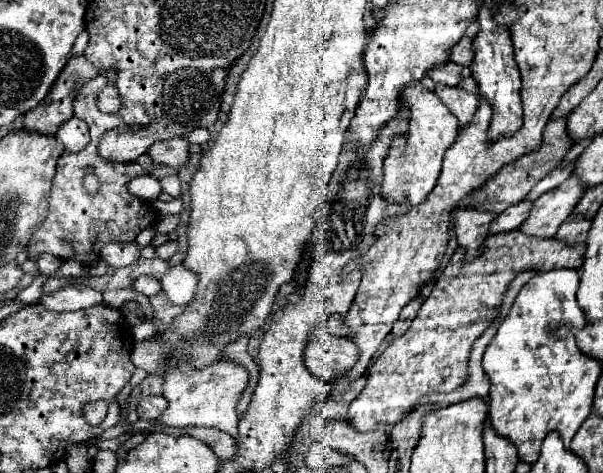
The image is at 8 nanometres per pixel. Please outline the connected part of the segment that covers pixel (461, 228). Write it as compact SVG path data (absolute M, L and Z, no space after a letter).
M456 209L450 213L448 223L458 239L458 245L466 249L466 259L474 259L478 255L494 217L496 213L480 213L474 209Z

